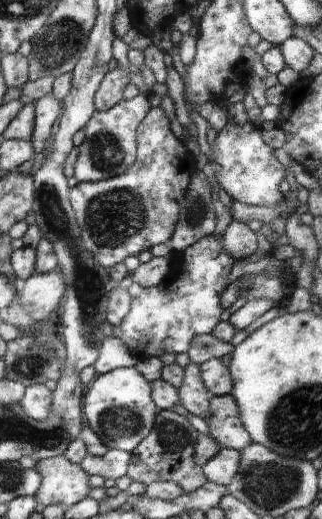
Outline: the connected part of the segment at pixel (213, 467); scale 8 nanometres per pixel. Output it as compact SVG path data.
M220 448L219 452L202 466L206 480L227 487L239 470L239 460L241 460L240 451Z

